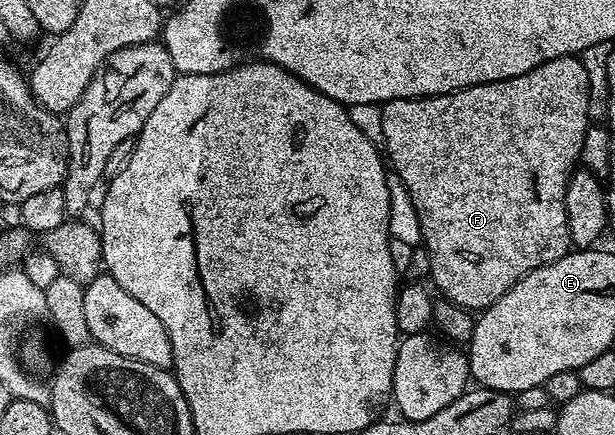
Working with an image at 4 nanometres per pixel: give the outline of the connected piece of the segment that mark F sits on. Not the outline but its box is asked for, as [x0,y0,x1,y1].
[381,57,590,312]

